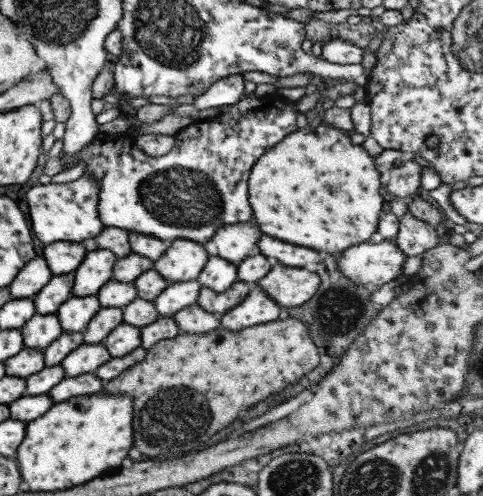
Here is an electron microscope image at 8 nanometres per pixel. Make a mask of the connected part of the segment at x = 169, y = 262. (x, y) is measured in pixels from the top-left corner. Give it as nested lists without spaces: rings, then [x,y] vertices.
[[[188,240],[169,243],[163,255],[153,262],[153,270],[167,281],[193,281],[199,276],[208,255],[204,245]]]

